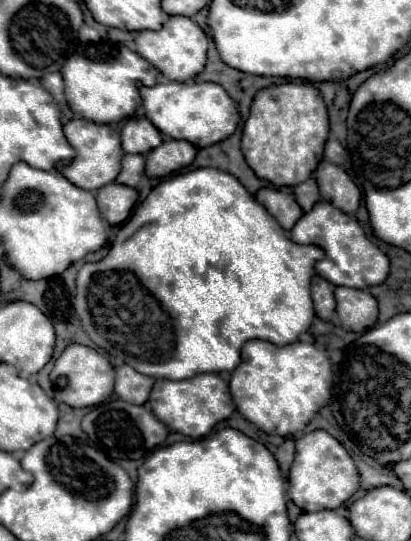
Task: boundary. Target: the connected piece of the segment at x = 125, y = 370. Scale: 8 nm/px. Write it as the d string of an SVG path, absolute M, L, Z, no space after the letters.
M129 365L117 367L117 379L115 379L115 393L119 399L135 405L143 405L149 399L151 387L155 379L137 373Z

